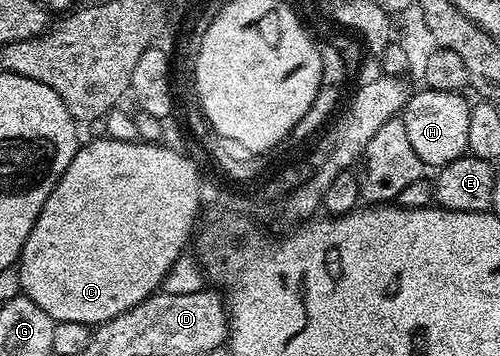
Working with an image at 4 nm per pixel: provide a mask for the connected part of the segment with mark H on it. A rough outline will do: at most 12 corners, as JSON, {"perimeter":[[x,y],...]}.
{"perimeter":[[417,89],[402,117],[414,152],[439,168],[468,153],[470,102]]}

